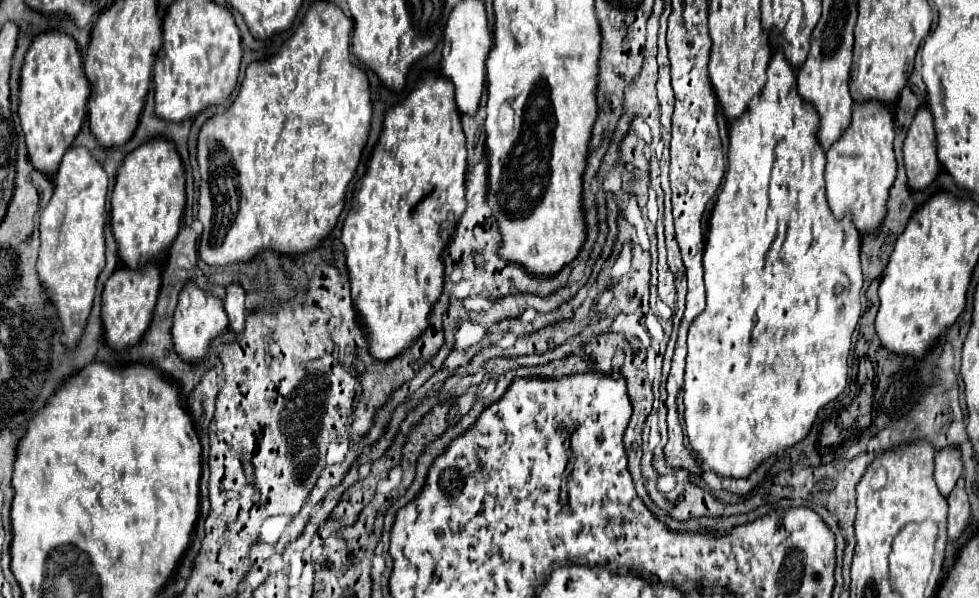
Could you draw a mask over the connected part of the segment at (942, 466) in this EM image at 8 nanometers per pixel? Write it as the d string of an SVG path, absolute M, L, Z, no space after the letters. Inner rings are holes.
M946 447L936 453L936 467L934 467L934 479L938 483L938 489L944 497L950 495L956 481L962 475L962 459L960 451L956 447Z

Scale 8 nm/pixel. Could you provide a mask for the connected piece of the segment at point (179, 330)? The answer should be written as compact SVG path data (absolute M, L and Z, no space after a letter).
M194 283L184 285L184 289L180 293L180 301L176 305L174 323L172 323L172 341L174 341L174 349L176 349L178 357L182 361L198 363L200 359L206 357L212 341L226 329L228 329L228 317L226 317L222 301L216 295L204 293Z

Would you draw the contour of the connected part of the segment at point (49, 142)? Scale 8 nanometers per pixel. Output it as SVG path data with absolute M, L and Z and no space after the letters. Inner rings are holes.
M62 31L40 33L24 57L18 117L26 137L28 159L44 175L52 177L58 173L62 155L70 149L84 123L88 97L90 83L84 75L76 41Z

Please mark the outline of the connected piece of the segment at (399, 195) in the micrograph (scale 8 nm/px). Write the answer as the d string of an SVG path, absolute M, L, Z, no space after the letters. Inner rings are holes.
M424 75L420 79L420 83L416 85L416 89L404 99L400 109L394 109L386 115L384 133L374 147L374 153L372 153L372 159L368 163L366 175L362 179L360 191L356 193L356 209L348 213L348 217L344 219L344 227L342 227L342 245L344 245L344 253L346 253L348 275L350 275L352 303L354 303L356 313L360 315L364 329L366 329L370 355L378 361L394 359L398 353L408 349L422 335L422 331L428 327L428 315L430 315L434 303L438 301L438 297L442 293L442 285L444 285L442 253L444 253L444 249L446 249L446 245L448 245L448 241L450 241L450 237L456 229L458 219L462 217L462 213L466 209L464 179L466 179L466 137L464 137L464 131L462 131L462 125L460 125L460 111L456 109L456 103L454 103L454 85L448 79L442 79L438 75Z

